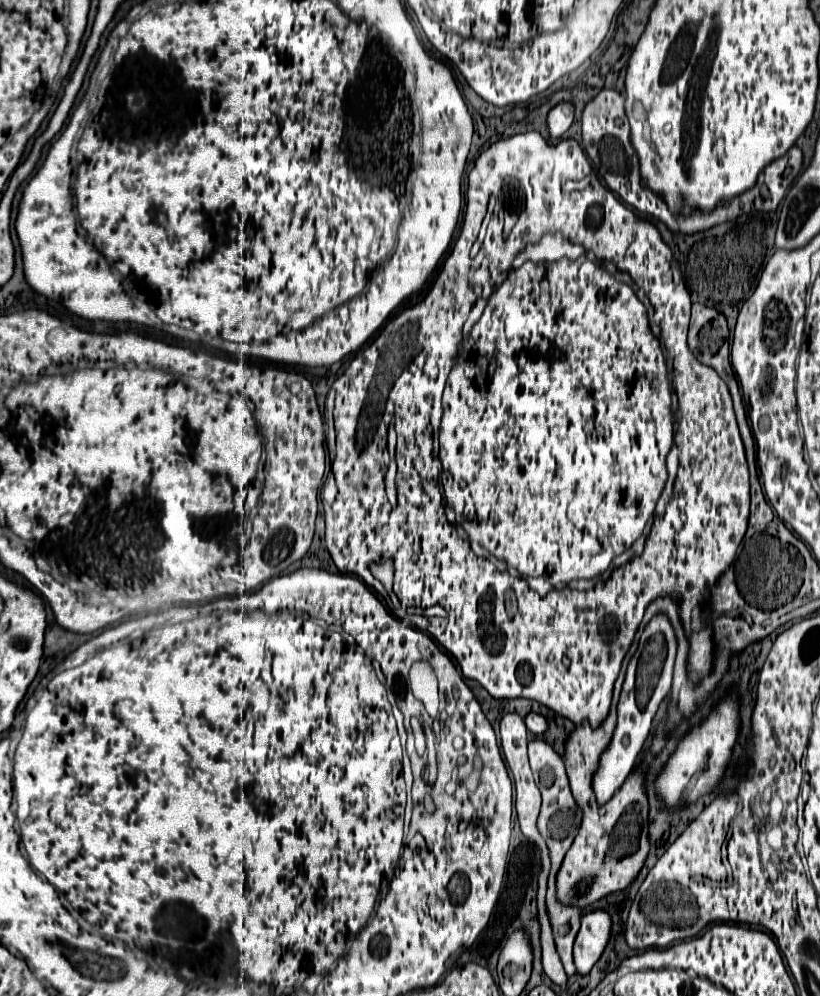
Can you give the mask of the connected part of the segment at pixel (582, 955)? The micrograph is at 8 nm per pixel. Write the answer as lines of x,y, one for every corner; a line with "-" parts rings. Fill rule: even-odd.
604,909
590,911
582,917
582,927
574,943
574,963
580,975
586,975
602,957
612,933
612,919

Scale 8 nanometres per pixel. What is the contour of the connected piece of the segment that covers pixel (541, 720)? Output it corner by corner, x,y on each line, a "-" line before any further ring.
530,713
526,717
526,727
534,733
534,735
544,735
548,731
548,721
544,715
540,713

